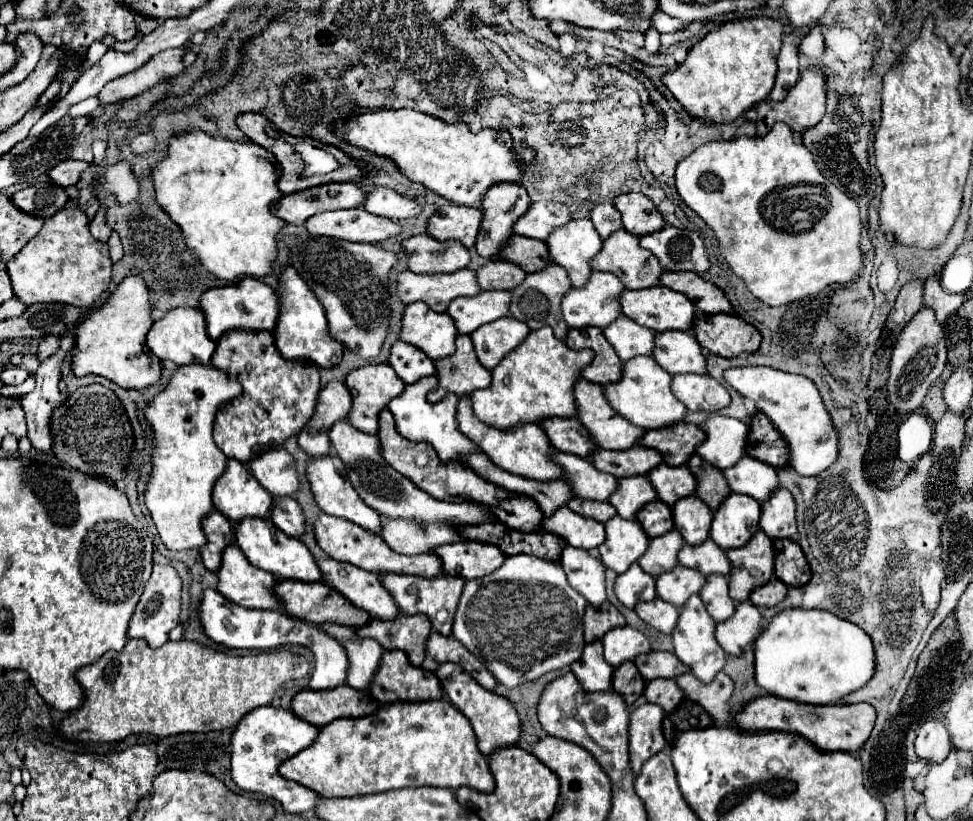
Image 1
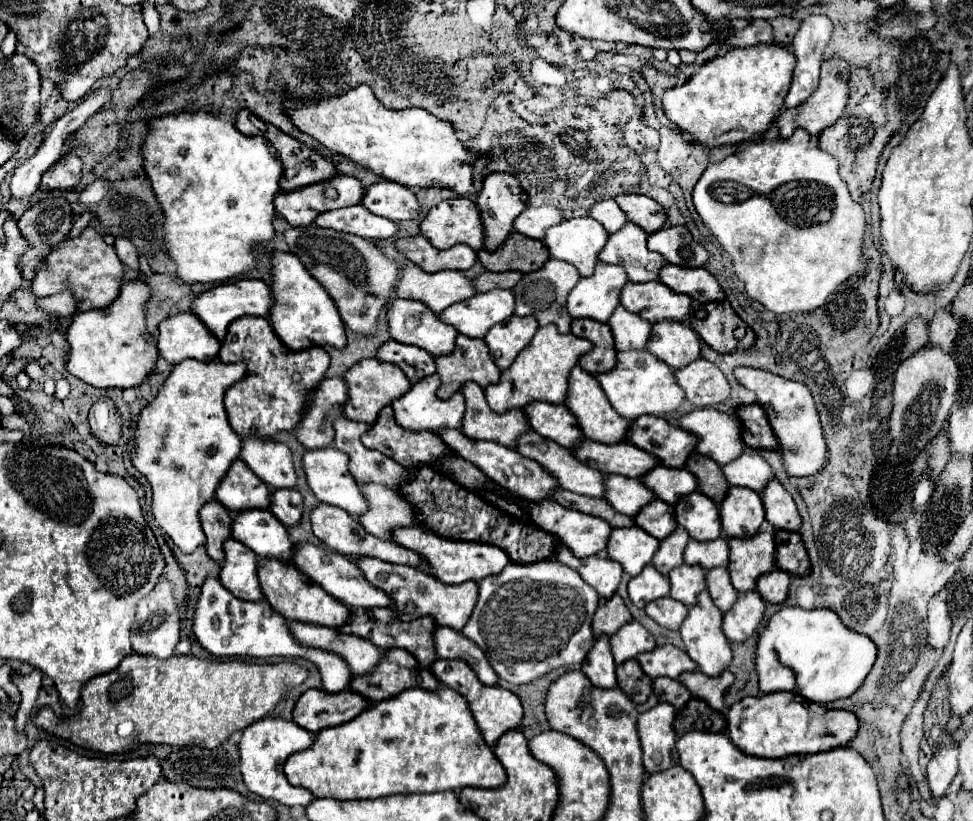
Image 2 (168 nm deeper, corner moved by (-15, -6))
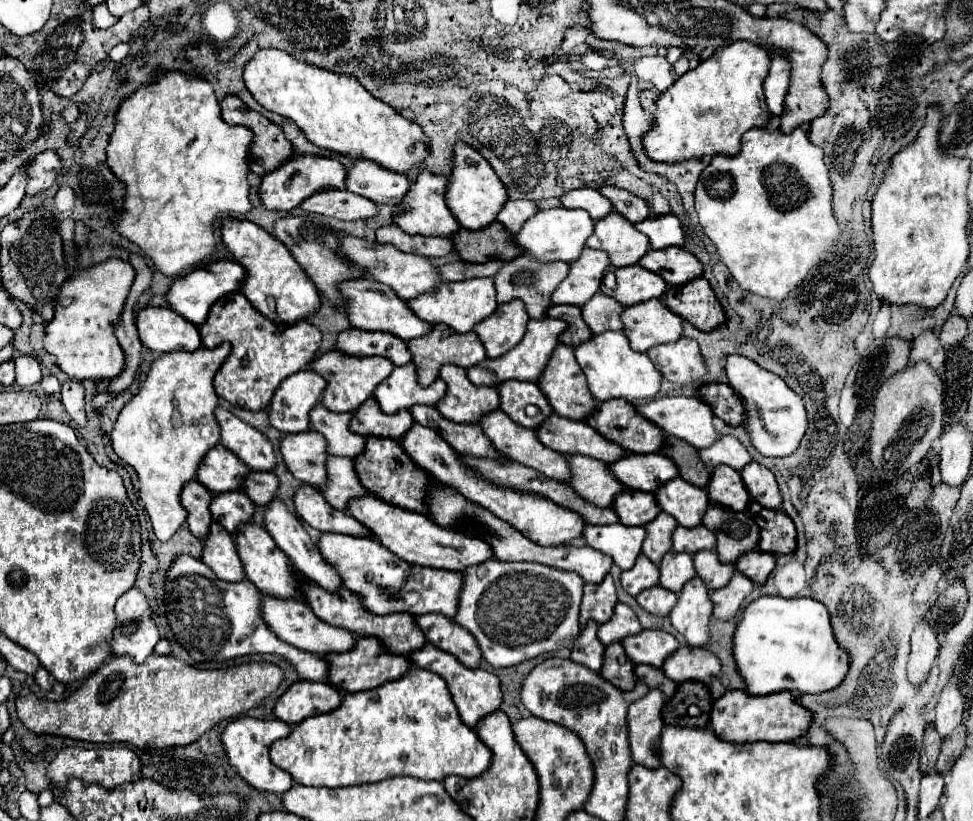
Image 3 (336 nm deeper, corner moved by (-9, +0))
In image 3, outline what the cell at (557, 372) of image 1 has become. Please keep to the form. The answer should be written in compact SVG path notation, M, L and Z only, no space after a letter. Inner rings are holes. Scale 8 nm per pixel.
M554 318L530 320L526 334L516 348L512 348L508 354L504 354L500 358L484 358L480 364L466 370L468 380L476 386L496 386L496 384L500 384L504 380L512 380L512 378L522 380L522 382L536 382L558 344L558 334L564 332L564 328L566 328L566 322L554 320Z

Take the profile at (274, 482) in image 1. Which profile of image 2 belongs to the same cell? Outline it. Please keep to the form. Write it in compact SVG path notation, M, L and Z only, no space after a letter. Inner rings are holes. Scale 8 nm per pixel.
M242 440L240 458L270 488L296 488L296 470L288 446L276 440Z

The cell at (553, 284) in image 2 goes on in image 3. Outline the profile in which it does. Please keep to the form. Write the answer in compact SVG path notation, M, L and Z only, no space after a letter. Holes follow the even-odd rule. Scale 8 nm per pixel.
M522 254L502 266L498 274L494 274L494 286L496 286L496 300L498 304L506 304L514 298L520 298L526 306L526 312L530 318L546 318L546 308L552 304L550 296L556 290L556 286L568 276L568 264L566 262L536 262L534 258Z

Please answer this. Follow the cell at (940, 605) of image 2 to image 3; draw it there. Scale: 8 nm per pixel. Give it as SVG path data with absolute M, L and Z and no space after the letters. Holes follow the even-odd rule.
M922 620L912 634L912 652L908 660L908 680L918 688L928 680L934 658L938 656L940 642L936 632Z

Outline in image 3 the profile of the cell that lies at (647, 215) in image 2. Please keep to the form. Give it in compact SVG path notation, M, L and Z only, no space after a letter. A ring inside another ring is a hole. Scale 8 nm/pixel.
M602 186L600 192L612 202L612 208L614 212L622 214L628 222L636 224L636 222L642 222L644 218L648 218L648 202L622 190L622 188L616 188L616 186Z

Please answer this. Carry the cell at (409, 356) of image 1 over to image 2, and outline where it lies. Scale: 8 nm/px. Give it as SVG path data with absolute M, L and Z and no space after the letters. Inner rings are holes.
M396 340L386 342L378 350L378 360L398 364L412 384L416 384L416 380L422 380L424 376L436 374L436 362L430 352L424 352L410 344L398 344Z

